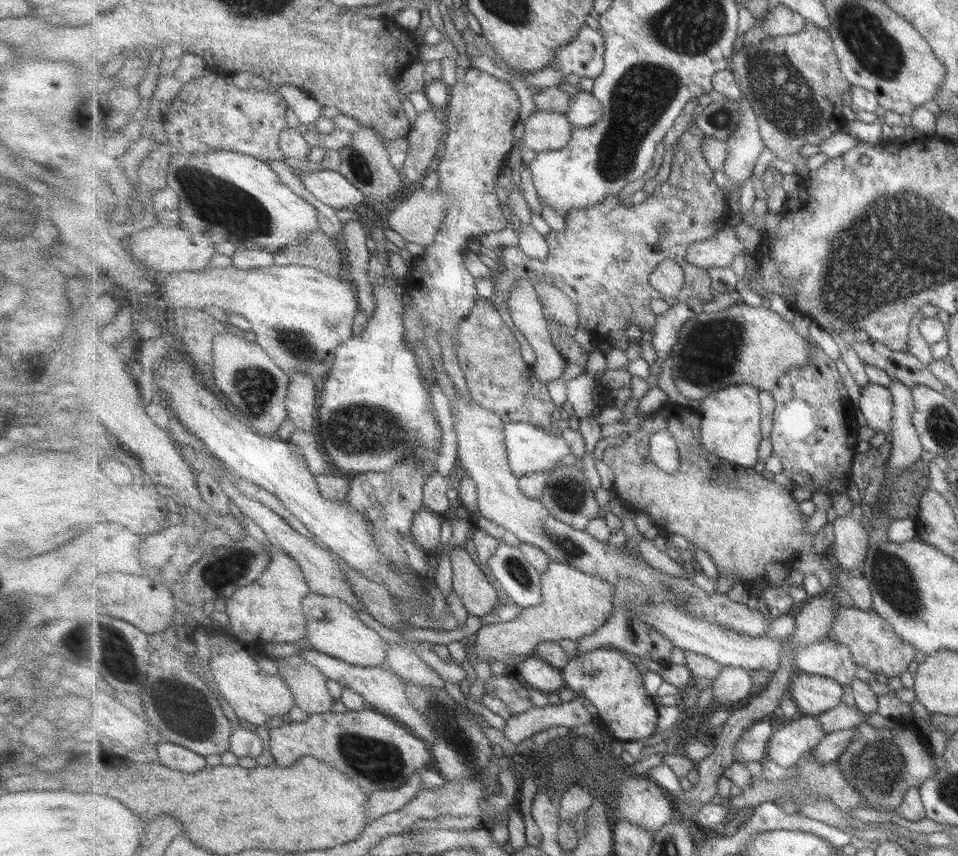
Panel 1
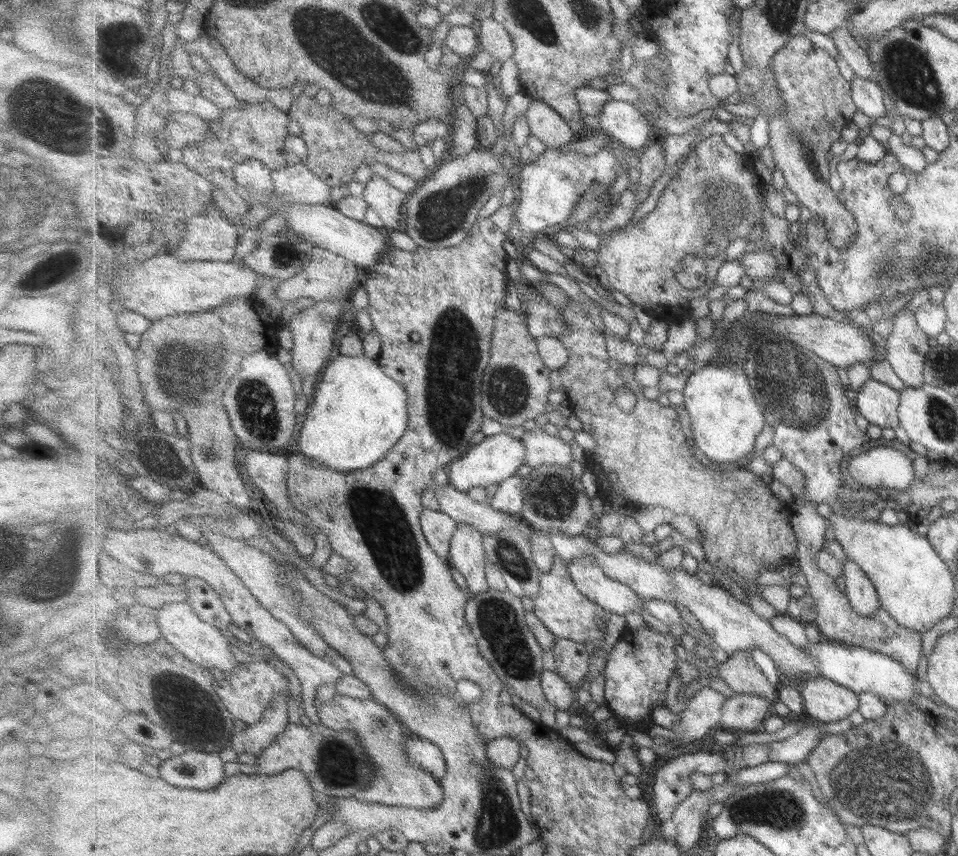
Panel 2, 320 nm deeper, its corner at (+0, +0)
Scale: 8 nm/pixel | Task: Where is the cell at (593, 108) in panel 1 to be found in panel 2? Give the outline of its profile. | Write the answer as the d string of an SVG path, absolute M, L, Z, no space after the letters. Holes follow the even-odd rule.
M611 99L597 118L603 133L616 139L626 151L643 151L652 142L652 124L634 104Z

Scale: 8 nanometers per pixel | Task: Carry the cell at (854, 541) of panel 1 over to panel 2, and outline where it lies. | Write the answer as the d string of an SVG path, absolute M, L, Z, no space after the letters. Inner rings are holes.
M852 560L843 565L842 577L851 606L863 617L873 617L882 608L874 582Z

